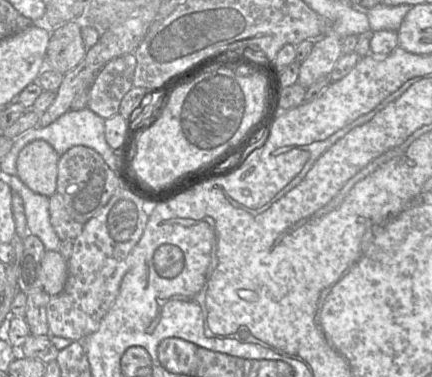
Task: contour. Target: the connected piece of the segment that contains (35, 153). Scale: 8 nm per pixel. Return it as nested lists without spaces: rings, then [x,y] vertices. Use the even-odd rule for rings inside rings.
[[[45,140],[25,145],[16,160],[18,178],[33,192],[50,197],[57,190],[60,156]]]

